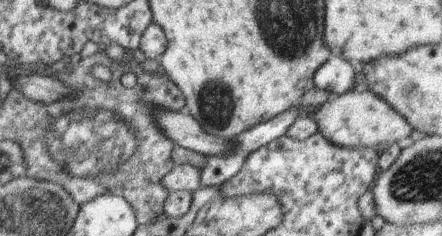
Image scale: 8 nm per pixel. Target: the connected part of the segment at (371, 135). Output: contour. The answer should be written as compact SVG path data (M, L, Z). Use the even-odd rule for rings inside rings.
M366 89L330 96L311 113L319 124L318 134L323 134L339 148L377 148L379 152L383 152L399 140L409 138L413 129L401 113Z

